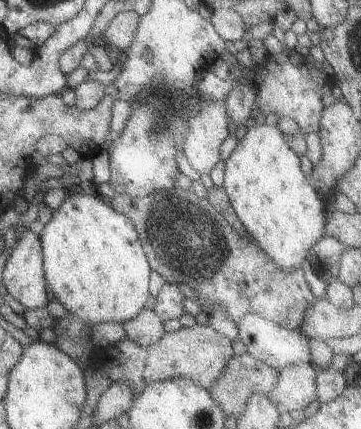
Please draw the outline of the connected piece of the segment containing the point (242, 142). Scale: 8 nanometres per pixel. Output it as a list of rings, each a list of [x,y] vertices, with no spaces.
[[[255,124],[238,132],[236,147],[222,164],[222,186],[230,206],[278,270],[294,270],[324,235],[323,201],[300,170],[300,158],[288,147],[277,126]]]

